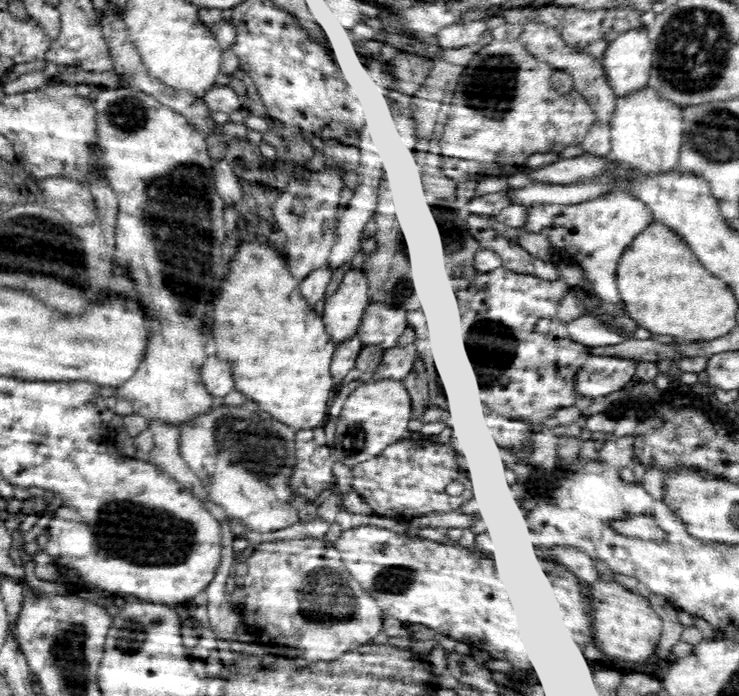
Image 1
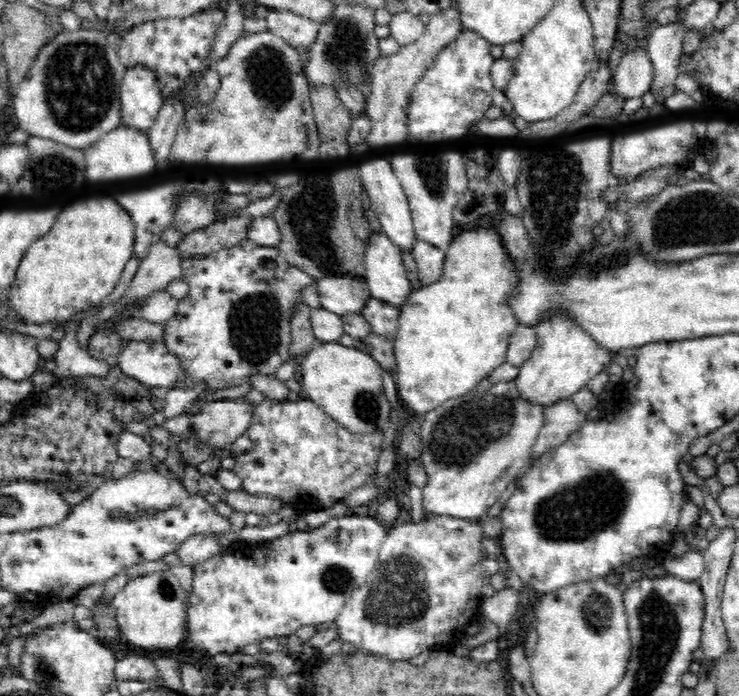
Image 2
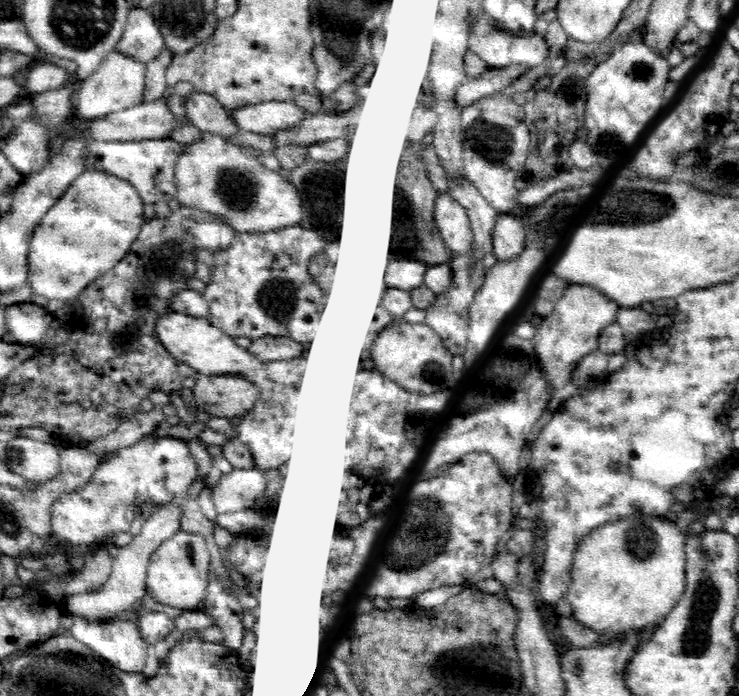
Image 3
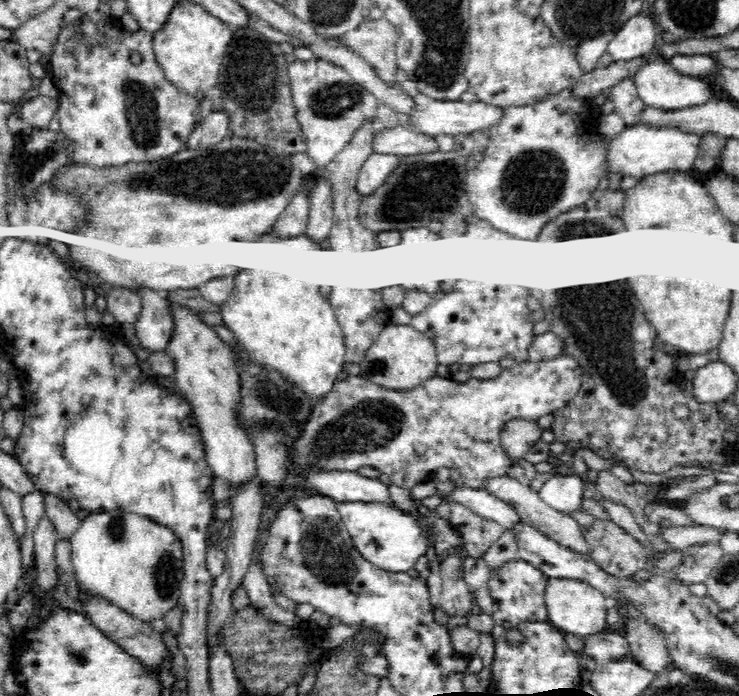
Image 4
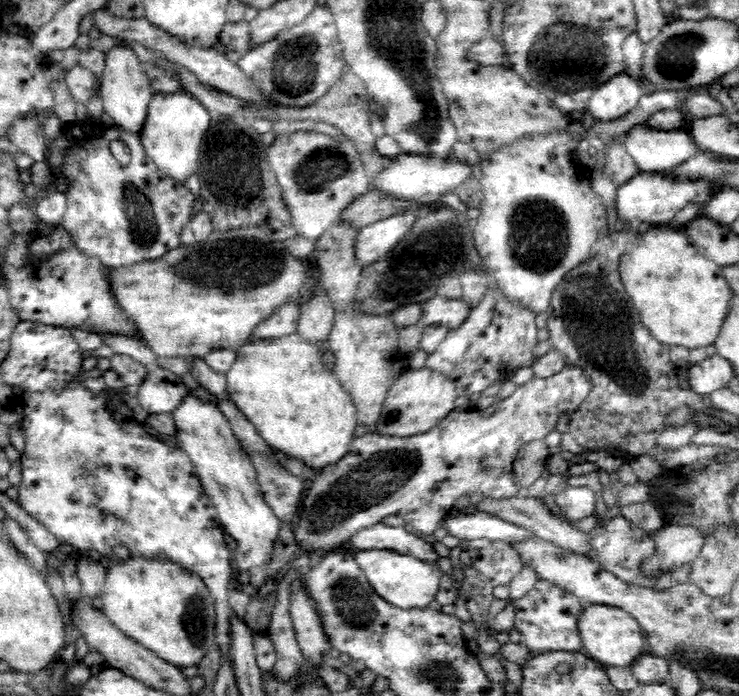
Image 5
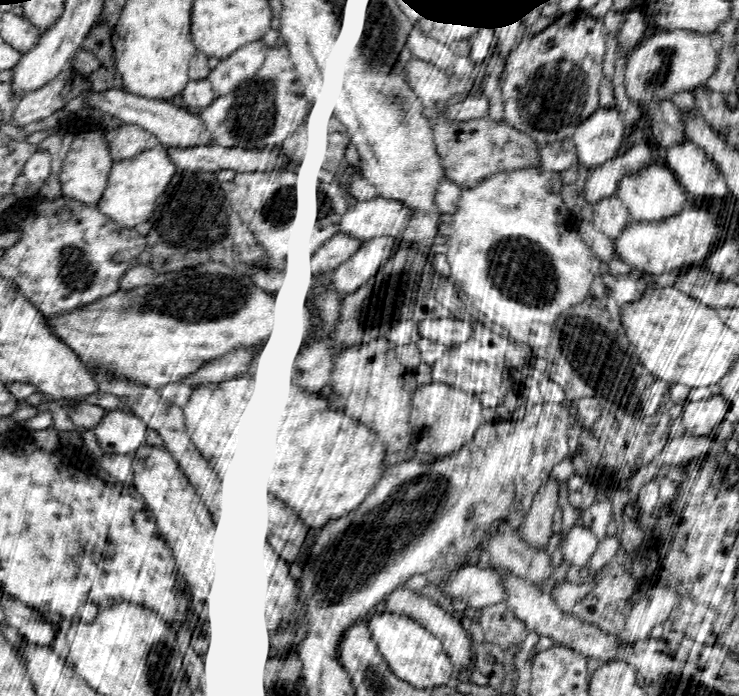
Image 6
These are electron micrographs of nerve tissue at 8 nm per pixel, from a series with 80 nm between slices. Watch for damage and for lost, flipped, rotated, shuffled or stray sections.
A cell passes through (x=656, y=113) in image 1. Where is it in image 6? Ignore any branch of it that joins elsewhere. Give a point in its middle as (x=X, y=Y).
(x=654, y=194)

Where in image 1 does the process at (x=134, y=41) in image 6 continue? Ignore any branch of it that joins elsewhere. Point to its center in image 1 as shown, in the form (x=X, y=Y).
(x=180, y=52)

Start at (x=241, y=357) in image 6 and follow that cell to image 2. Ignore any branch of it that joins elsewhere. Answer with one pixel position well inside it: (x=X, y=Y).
(x=429, y=260)

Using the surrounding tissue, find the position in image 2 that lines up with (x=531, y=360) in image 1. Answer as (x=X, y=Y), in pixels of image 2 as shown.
(x=210, y=337)

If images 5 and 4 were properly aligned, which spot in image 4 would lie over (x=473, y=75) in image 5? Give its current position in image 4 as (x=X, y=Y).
(x=502, y=26)

